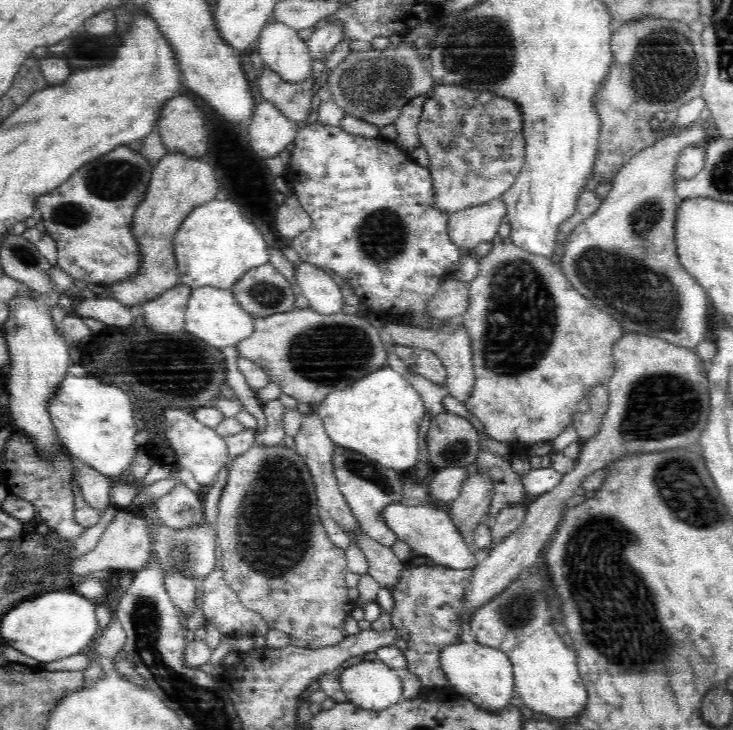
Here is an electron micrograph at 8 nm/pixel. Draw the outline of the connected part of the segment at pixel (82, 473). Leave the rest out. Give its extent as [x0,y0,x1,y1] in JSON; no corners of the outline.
[73,457,113,510]

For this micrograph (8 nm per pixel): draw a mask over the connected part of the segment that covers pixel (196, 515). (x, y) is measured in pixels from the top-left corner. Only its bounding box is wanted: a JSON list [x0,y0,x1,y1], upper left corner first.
[152,477,205,529]

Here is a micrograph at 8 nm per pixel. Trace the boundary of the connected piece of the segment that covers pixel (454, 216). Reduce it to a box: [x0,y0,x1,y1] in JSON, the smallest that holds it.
[447,198,507,253]

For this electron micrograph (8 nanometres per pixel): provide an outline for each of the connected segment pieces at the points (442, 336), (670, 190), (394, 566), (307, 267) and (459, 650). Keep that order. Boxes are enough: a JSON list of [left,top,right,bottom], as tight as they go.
[[390,319,475,404],[556,120,712,349],[355,533,404,589],[294,262,345,315],[440,641,515,711]]

